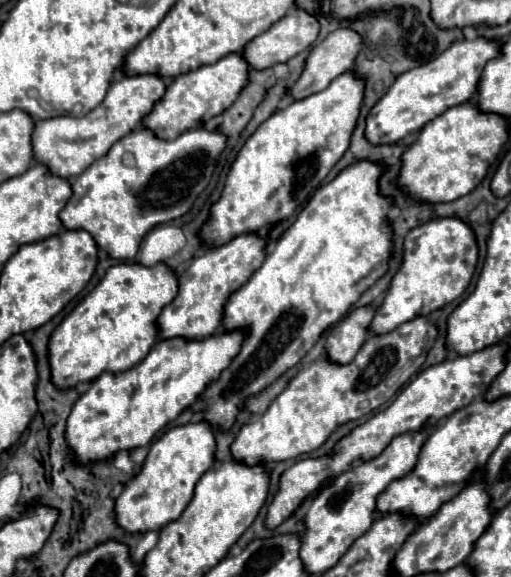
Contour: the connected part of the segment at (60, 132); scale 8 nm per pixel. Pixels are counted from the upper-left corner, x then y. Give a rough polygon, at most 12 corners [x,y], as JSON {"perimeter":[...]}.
{"perimeter":[[123,77],[83,117],[35,121],[31,147],[73,179],[137,129],[165,93]]}

